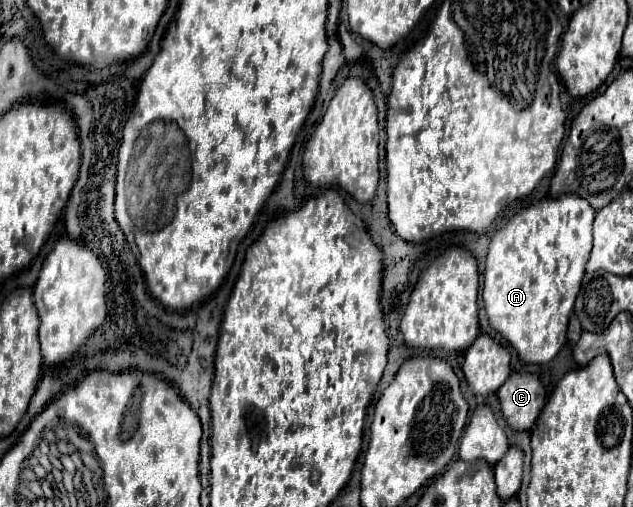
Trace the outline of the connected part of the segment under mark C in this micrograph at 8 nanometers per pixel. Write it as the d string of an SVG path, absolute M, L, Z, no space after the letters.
M513 372L497 392L503 416L513 430L529 430L547 398L535 374Z

